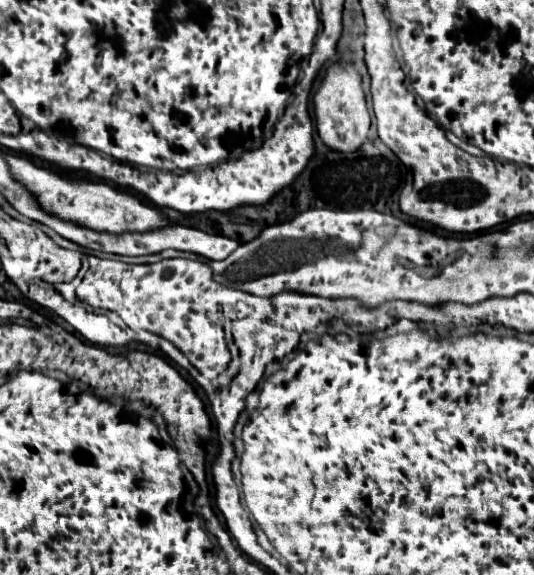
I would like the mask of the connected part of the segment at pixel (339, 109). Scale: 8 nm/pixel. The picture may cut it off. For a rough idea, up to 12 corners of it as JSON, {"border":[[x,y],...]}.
{"border":[[350,63],[328,69],[314,95],[318,135],[350,153],[370,111]]}

